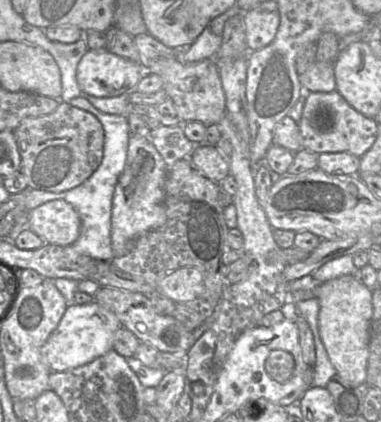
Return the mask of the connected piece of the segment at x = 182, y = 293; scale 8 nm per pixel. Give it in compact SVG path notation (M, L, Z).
M183 267L159 281L157 289L176 302L191 301L204 292L203 276L195 267Z

